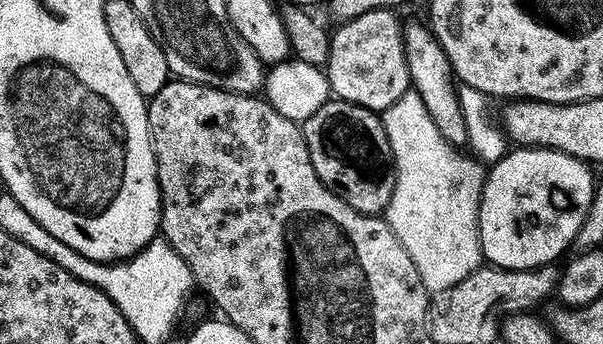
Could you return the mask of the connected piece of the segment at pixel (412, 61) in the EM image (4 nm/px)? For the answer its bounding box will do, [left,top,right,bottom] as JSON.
[404,20,469,149]

